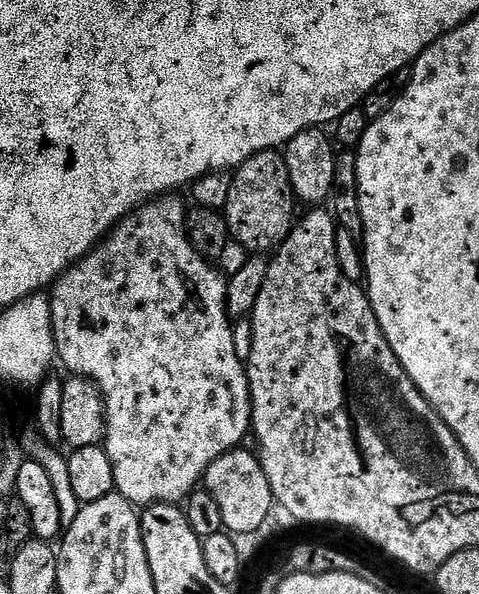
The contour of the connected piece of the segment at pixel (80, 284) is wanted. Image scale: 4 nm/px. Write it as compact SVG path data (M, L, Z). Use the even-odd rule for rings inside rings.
M157 197L139 207L130 215L125 215L115 227L112 228L110 234L99 245L92 248L79 263L73 263L59 279L56 280L54 286L50 291L50 298L52 301L52 328L54 329L54 341L56 342L56 354L59 362L65 363L66 366L72 370L73 376L81 379L90 379L97 387L100 388L100 392L104 395L104 413L106 416L106 434L104 436L103 448L107 451L110 457L110 465L114 469L114 481L116 482L115 490L122 497L126 497L137 508L143 509L151 507L153 503L171 503L173 505L179 504L182 501L187 500L193 492L201 486L204 474L210 469L210 465L214 461L218 461L218 457L222 457L227 451L235 451L241 446L240 443L244 438L249 438L250 428L252 425L252 394L248 392L248 373L246 370L245 360L236 352L236 335L232 332L233 322L230 320L230 316L227 311L227 282L225 276L220 276L215 271L213 264L209 260L204 259L197 251L190 245L188 240L188 230L184 228L184 221L186 218L186 207L176 200L176 197Z

